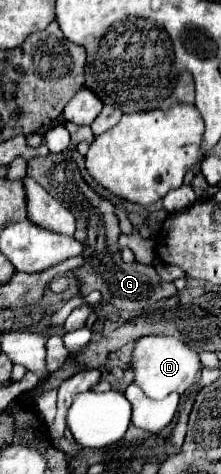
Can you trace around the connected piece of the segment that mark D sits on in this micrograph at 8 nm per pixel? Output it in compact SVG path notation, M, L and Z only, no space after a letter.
M144 336L136 342L136 348L132 352L130 360L132 368L136 370L134 382L150 396L150 398L164 398L170 392L184 394L192 388L196 382L196 376L202 368L202 362L198 354L188 348L182 340L176 340L174 336Z

